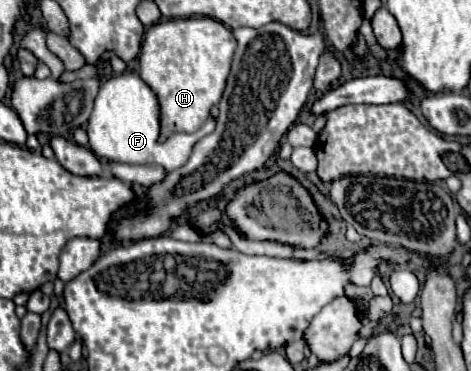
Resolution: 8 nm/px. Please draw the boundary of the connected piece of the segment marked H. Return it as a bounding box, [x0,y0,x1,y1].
[139,18,237,140]

